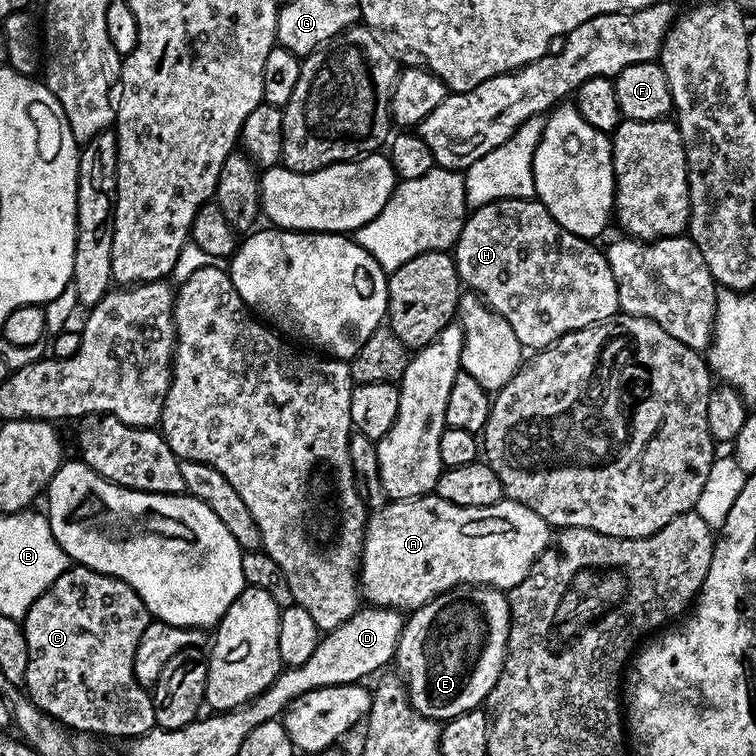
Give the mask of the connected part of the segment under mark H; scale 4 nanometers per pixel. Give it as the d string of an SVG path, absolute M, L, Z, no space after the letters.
M538 199L531 200L495 200L481 208L474 208L469 211L460 237L454 245L454 255L456 258L456 269L460 275L460 283L465 289L474 291L488 304L493 312L510 324L514 334L517 335L525 349L539 350L541 348L549 348L555 340L562 338L566 334L570 334L574 330L582 330L591 324L597 324L603 320L608 320L611 316L620 312L620 299L618 298L618 286L614 282L614 274L608 265L608 257L603 251L600 252L595 248L596 245L591 239L584 239L570 233L564 229L558 222L547 212L546 206L541 204Z

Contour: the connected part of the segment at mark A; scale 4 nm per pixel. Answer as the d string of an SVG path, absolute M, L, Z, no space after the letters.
M429 494L427 496L415 496L413 500L394 500L385 503L383 508L377 508L368 517L368 525L364 528L364 549L360 555L360 587L362 596L369 605L377 608L394 608L397 610L415 610L424 604L429 604L434 598L438 598L444 592L451 592L452 589L461 586L471 586L474 584L486 584L489 588L499 588L501 590L510 590L518 586L528 577L532 567L536 564L536 559L549 548L553 543L553 529L534 510L522 506L518 502L510 499L500 500L497 504L482 506L481 508L467 508L458 506L454 502L444 500L442 497Z

